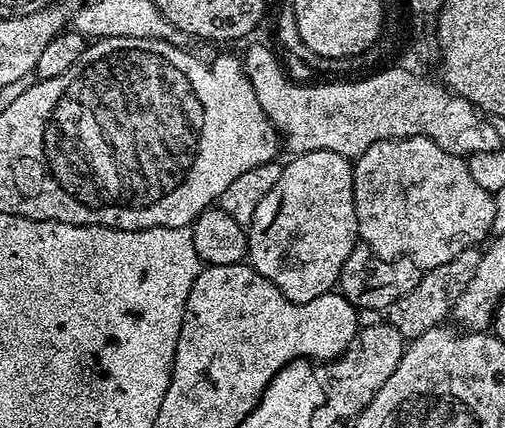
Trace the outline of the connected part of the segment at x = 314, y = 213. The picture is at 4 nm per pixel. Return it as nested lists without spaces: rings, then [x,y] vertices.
[[[306,151],[286,161],[277,183],[262,197],[247,227],[250,266],[265,277],[289,301],[308,303],[328,294],[338,284],[341,265],[360,242],[355,212],[355,169],[352,160],[332,151]]]

